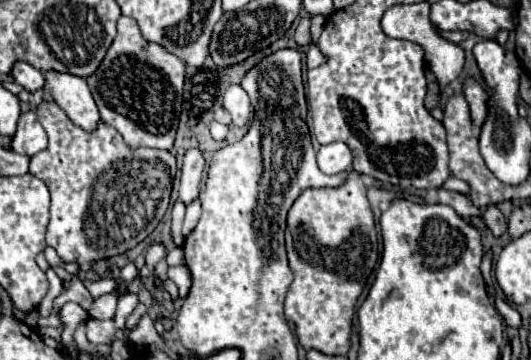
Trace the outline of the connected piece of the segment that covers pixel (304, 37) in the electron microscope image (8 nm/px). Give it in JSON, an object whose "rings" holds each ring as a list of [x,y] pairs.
{"rings":[[[302,17],[300,23],[298,23],[298,29],[296,29],[296,35],[294,35],[300,45],[308,45],[310,43],[310,31],[308,31],[308,27],[310,27],[310,17]]]}

